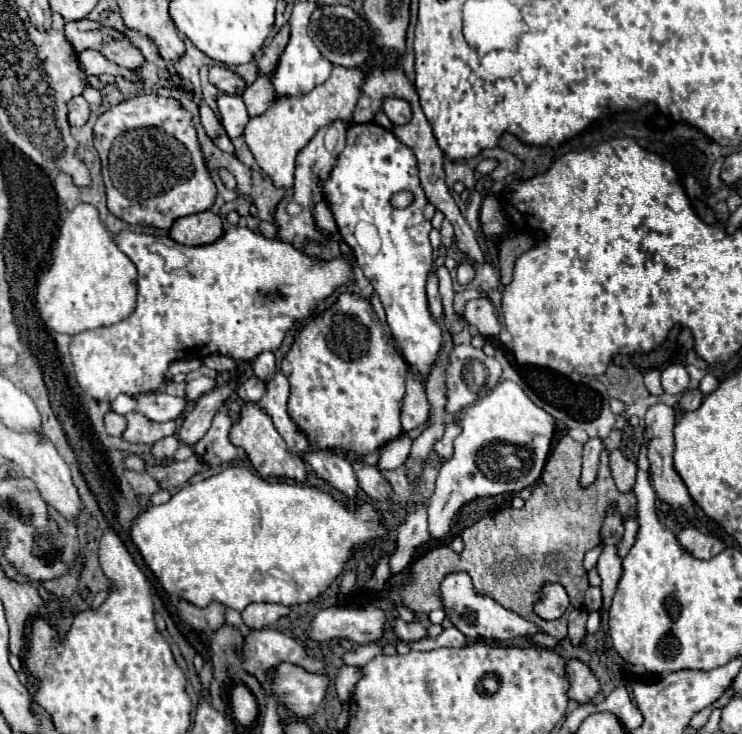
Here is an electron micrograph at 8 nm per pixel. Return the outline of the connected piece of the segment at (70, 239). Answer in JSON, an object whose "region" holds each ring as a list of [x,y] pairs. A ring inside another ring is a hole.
{"region":[[[79,203],[63,221],[51,265],[41,271],[37,281],[35,301],[43,323],[67,335],[115,325],[135,311],[135,295],[137,269],[133,261],[115,245],[97,207]]]}

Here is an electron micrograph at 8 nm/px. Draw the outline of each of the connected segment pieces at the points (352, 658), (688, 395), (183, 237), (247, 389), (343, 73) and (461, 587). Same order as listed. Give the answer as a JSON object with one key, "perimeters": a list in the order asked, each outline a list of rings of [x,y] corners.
{"perimeters":[[[[375,642],[365,645],[360,645],[357,649],[345,652],[342,656],[342,660],[347,665],[352,666],[364,666],[372,657],[382,653],[382,646]]],[[[695,389],[695,391],[685,391],[685,393],[681,395],[681,399],[679,399],[679,409],[681,409],[681,411],[695,411],[695,409],[699,409],[701,401],[703,401],[703,395],[701,395],[699,389]]],[[[213,211],[181,217],[173,223],[169,237],[181,245],[209,245],[223,235],[223,221]]],[[[247,375],[241,383],[239,383],[239,387],[237,387],[237,395],[241,397],[241,399],[247,399],[247,401],[259,401],[261,397],[263,397],[263,393],[265,393],[265,381],[261,381],[259,377],[255,377],[255,375]]],[[[337,65],[331,73],[331,77],[315,87],[305,97],[283,97],[277,99],[267,113],[249,119],[245,127],[245,143],[249,145],[251,153],[255,155],[257,165],[261,171],[271,179],[271,183],[279,189],[293,189],[293,169],[295,169],[295,157],[297,153],[309,143],[313,133],[319,127],[329,125],[333,117],[341,117],[345,123],[351,123],[353,109],[361,97],[361,85],[365,81],[365,69],[363,67],[341,67]]],[[[451,573],[449,577],[443,579],[441,583],[441,595],[445,603],[445,613],[447,619],[455,623],[455,627],[469,639],[469,641],[511,641],[511,639],[525,639],[541,633],[543,629],[529,621],[523,619],[521,615],[503,609],[489,597],[481,597],[475,593],[471,577],[467,573]]]]}

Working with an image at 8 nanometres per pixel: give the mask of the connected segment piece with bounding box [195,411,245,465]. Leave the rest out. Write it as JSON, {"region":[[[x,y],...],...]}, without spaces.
{"region":[[[219,411],[213,417],[211,429],[205,433],[201,441],[195,443],[195,453],[207,463],[207,465],[221,465],[227,461],[239,461],[245,459],[245,451],[241,447],[235,447],[229,441],[229,429],[233,421],[227,413]]]}

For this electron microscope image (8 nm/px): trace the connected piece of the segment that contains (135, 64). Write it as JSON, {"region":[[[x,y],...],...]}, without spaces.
{"region":[[[91,19],[65,23],[65,37],[77,53],[93,49],[99,51],[107,61],[127,69],[141,69],[145,65],[143,53],[133,47],[121,31],[95,23]]]}

